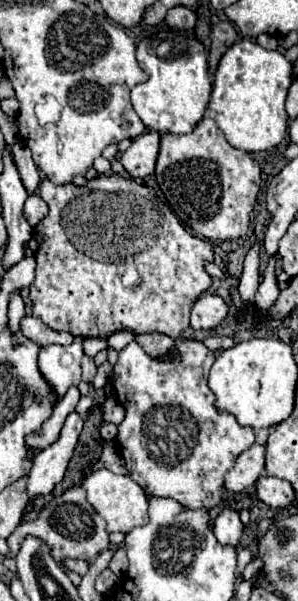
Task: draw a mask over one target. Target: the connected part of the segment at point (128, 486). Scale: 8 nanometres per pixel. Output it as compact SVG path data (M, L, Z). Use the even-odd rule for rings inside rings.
M107 468L93 472L91 476L87 476L83 480L83 488L87 492L87 502L95 508L95 512L105 518L107 522L107 532L121 532L121 534L129 534L133 528L147 524L149 520L149 504L147 504L147 496L143 494L143 490L139 488L137 482L133 482L127 474L115 474Z

